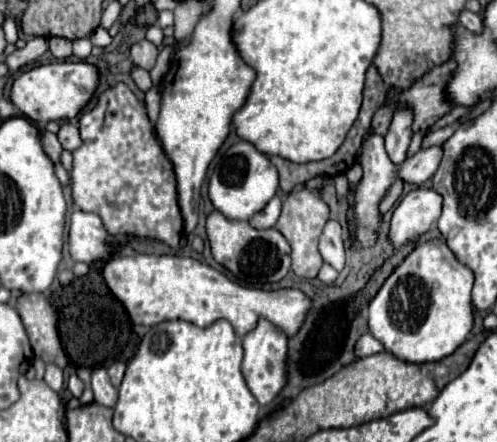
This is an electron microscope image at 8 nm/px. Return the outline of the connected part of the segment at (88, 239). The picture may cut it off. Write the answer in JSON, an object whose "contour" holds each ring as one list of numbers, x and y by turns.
{"contour":[[75,210,71,214,69,246,71,258,75,262,93,264,97,260,107,260,117,252,117,244,109,242,109,232,105,230,97,214]]}

